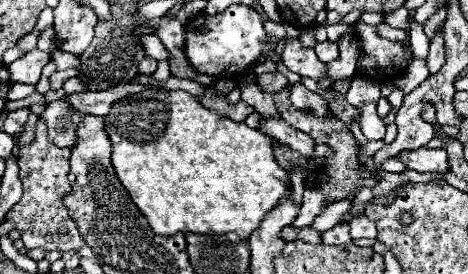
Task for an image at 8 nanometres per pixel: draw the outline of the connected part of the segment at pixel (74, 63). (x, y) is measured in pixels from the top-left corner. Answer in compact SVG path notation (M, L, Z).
M54 51L54 53L52 53L52 59L54 59L54 63L56 63L58 69L68 69L68 67L78 69L78 65L80 65L80 57L76 57L76 55L72 55L72 53Z

